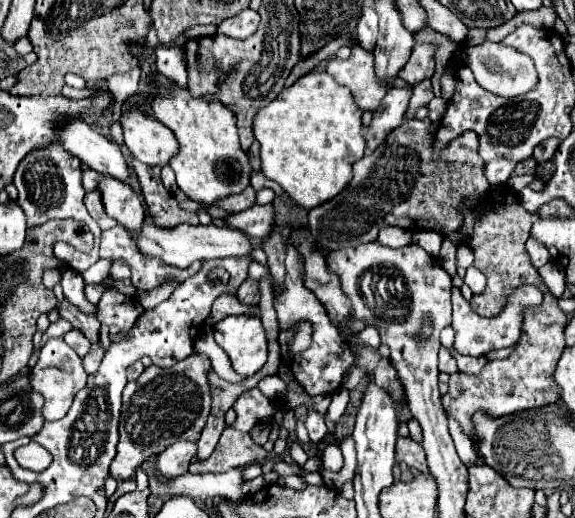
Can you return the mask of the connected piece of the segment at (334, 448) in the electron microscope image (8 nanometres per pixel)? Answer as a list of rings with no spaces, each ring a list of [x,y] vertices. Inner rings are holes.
[[[326,445],[324,447],[324,457],[322,457],[322,461],[324,461],[324,469],[326,471],[334,471],[334,473],[338,473],[340,469],[342,469],[342,465],[344,465],[344,459],[342,459],[342,455],[340,455],[340,447],[338,445]]]

